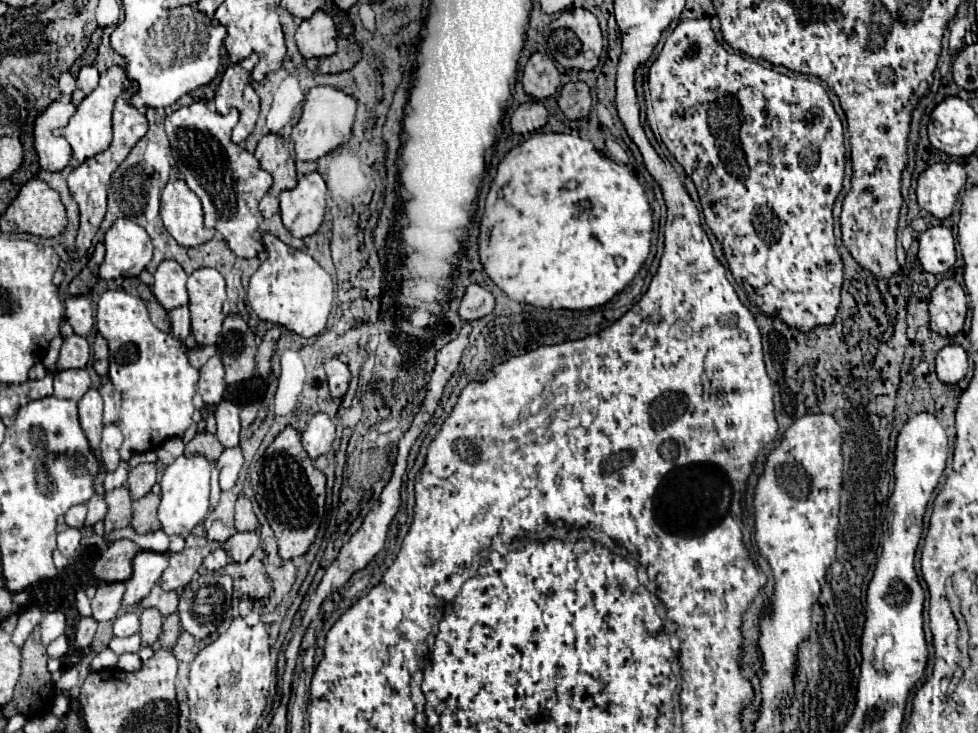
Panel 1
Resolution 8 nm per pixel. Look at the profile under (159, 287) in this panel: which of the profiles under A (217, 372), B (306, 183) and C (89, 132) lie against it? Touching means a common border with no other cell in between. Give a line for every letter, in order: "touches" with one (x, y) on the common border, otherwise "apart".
A: apart
B: apart
C: apart

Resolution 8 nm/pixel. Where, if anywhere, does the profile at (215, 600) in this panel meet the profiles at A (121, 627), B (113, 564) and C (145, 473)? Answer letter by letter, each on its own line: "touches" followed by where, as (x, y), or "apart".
A: apart
B: apart
C: apart

